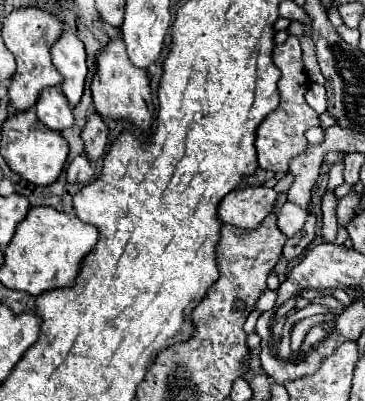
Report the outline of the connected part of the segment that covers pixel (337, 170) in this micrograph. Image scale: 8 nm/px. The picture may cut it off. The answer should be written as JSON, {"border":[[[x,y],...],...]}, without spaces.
{"border":[[[339,159],[335,165],[331,165],[331,169],[329,169],[329,183],[327,183],[329,189],[335,189],[337,185],[343,183],[343,169],[345,169],[343,159]]]}

